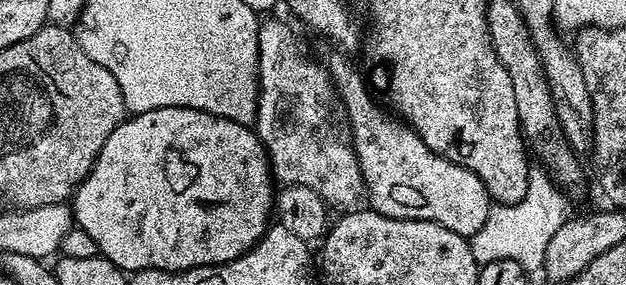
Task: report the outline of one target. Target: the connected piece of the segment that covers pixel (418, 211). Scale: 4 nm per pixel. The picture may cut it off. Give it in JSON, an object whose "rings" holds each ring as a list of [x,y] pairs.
{"rings":[[[343,51],[331,52],[335,53],[328,55],[325,68],[331,75],[338,100],[340,97],[347,104],[347,121],[352,129],[349,137],[359,160],[365,197],[370,208],[393,219],[432,221],[468,239],[481,231],[493,208],[485,183],[477,179],[473,170],[425,147],[425,143],[409,125],[394,116],[386,117],[375,106],[371,98],[372,90],[364,74],[360,70],[358,73],[354,63],[347,58],[350,56]]]}

